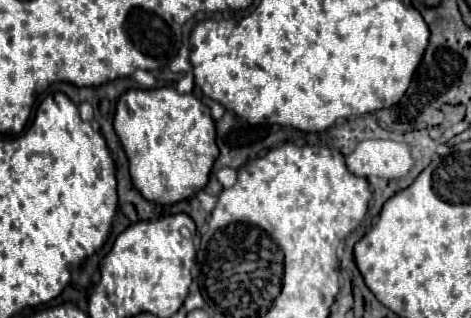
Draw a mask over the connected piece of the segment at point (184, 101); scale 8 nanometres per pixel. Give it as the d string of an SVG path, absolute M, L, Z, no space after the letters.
M168 86L122 94L116 106L114 130L126 150L134 186L146 200L162 206L188 200L202 190L220 154L210 108L194 94L178 94Z

